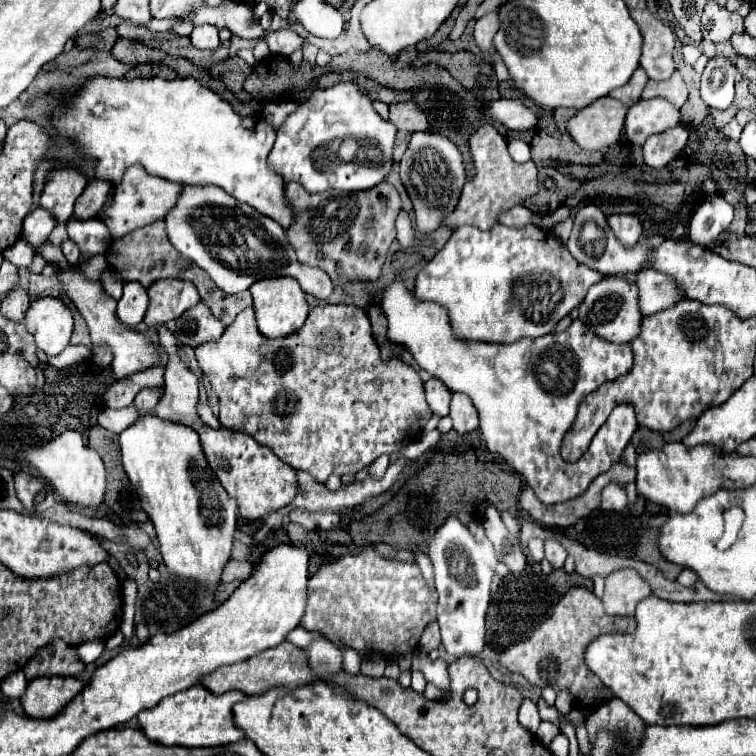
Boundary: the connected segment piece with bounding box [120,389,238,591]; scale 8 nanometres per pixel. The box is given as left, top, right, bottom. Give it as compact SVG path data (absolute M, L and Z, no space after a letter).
M158 389L138 391L134 405L144 415L120 433L122 463L138 493L142 509L156 529L158 549L168 571L178 577L190 577L214 591L220 583L220 573L230 559L238 517L236 501L230 499L214 471L206 465L198 433L186 425L150 415L158 401Z

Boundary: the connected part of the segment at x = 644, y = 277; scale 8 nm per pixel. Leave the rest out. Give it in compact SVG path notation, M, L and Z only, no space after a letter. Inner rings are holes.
M646 269L636 277L638 289L640 289L640 309L644 315L658 313L662 309L668 309L670 305L676 305L676 301L682 301L682 289L674 285L664 273L658 273L656 269Z

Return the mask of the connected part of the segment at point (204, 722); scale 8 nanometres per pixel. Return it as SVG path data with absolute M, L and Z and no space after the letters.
M194 685L182 693L164 697L154 709L146 709L136 715L138 725L150 737L150 741L160 745L182 745L182 747L218 747L232 741L240 741L244 733L234 727L232 705L242 701L242 691L228 691L214 695L202 685Z

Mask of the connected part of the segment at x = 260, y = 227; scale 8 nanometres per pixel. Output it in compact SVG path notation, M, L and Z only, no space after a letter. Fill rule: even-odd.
M182 185L182 197L166 213L164 225L170 243L204 269L226 293L242 293L254 281L282 275L296 279L304 293L312 293L318 299L328 299L333 292L332 281L322 269L302 265L296 259L282 225L246 203L238 203L216 185Z

